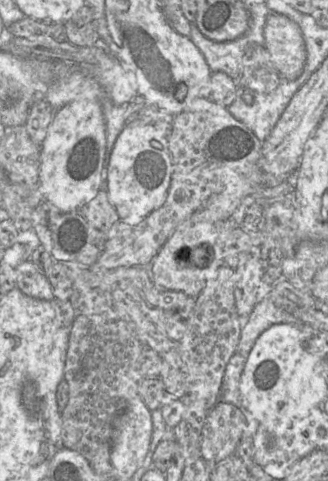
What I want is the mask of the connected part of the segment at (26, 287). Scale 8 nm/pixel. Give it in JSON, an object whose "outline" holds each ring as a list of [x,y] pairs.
{"outline":[[[30,260],[22,261],[16,268],[16,287],[25,295],[51,301],[54,299],[52,287],[47,277]]]}

